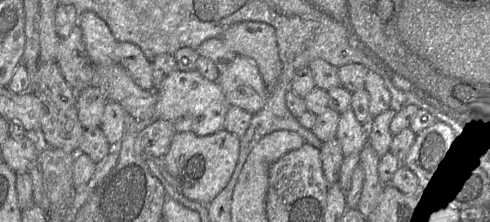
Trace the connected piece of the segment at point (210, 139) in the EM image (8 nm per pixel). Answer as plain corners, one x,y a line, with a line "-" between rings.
225,129
207,136
178,132
163,159
168,172
180,183
183,195
190,200
209,205
227,186
236,167
239,150
240,138

